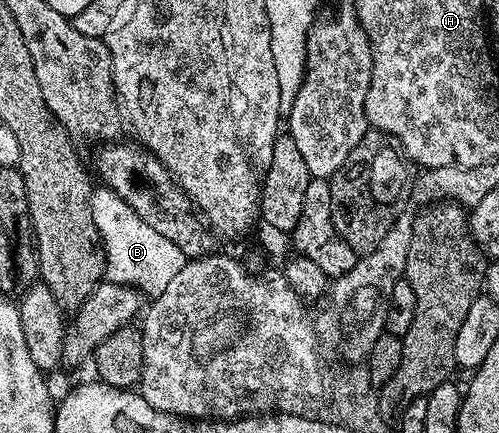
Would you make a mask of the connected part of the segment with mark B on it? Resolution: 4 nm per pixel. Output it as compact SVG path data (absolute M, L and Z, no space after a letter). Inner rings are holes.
M106 186L95 187L91 194L91 210L94 224L103 240L104 253L107 256L105 281L112 284L129 284L143 295L154 298L166 290L167 283L181 270L188 259L180 248L151 229L132 207L126 205Z

